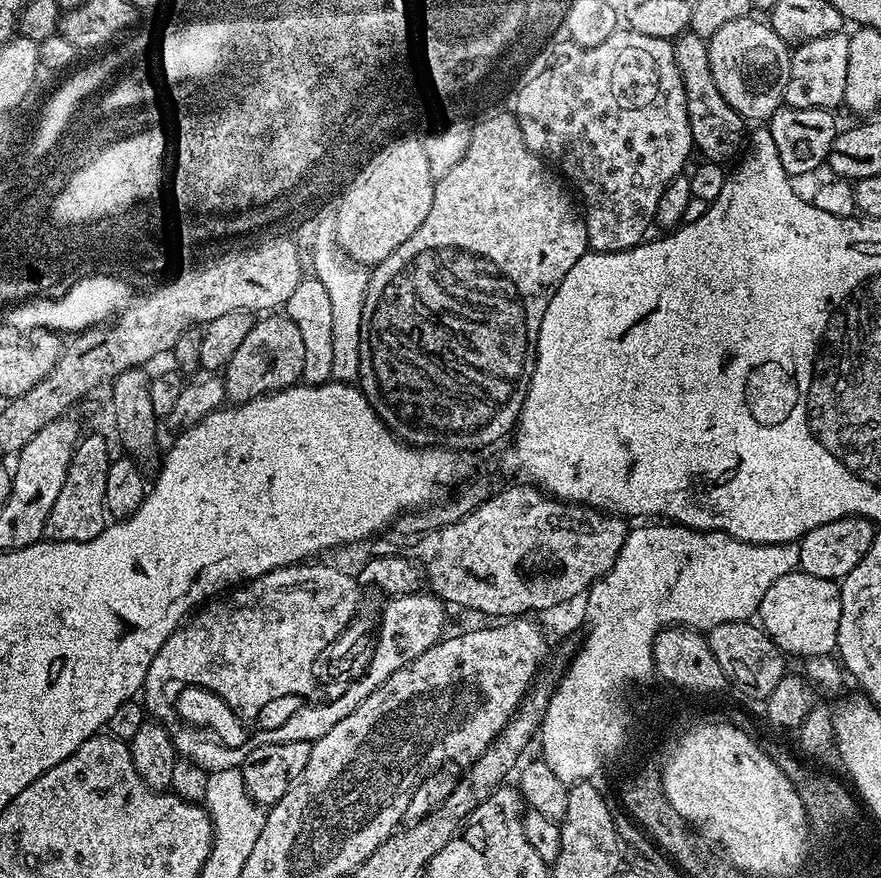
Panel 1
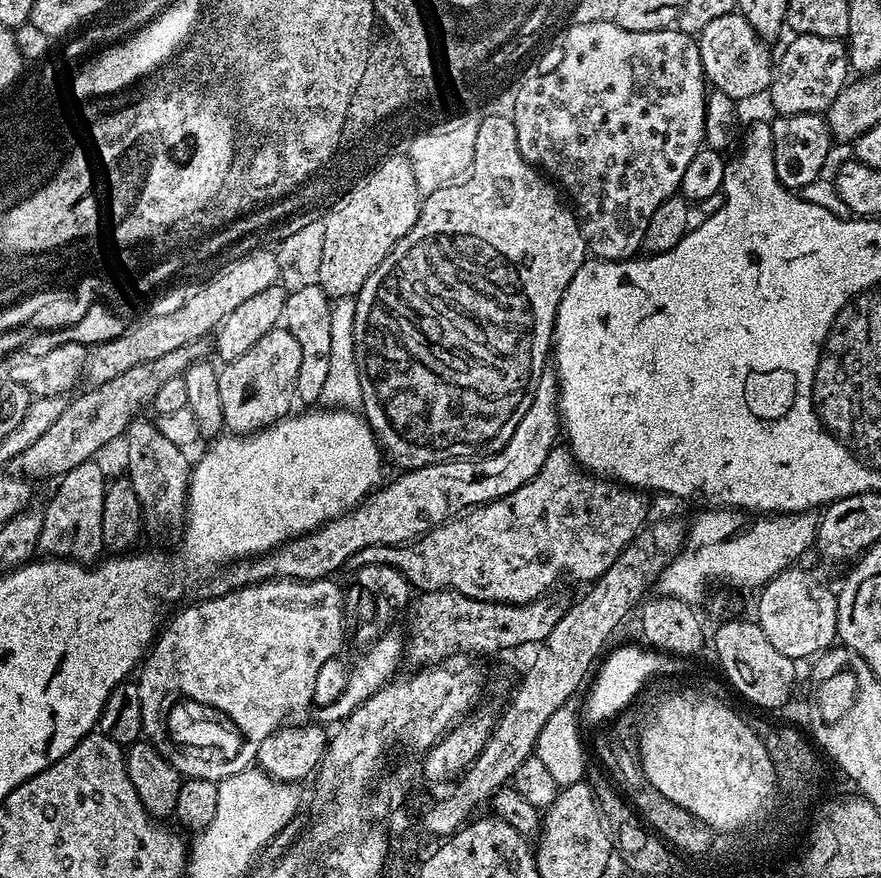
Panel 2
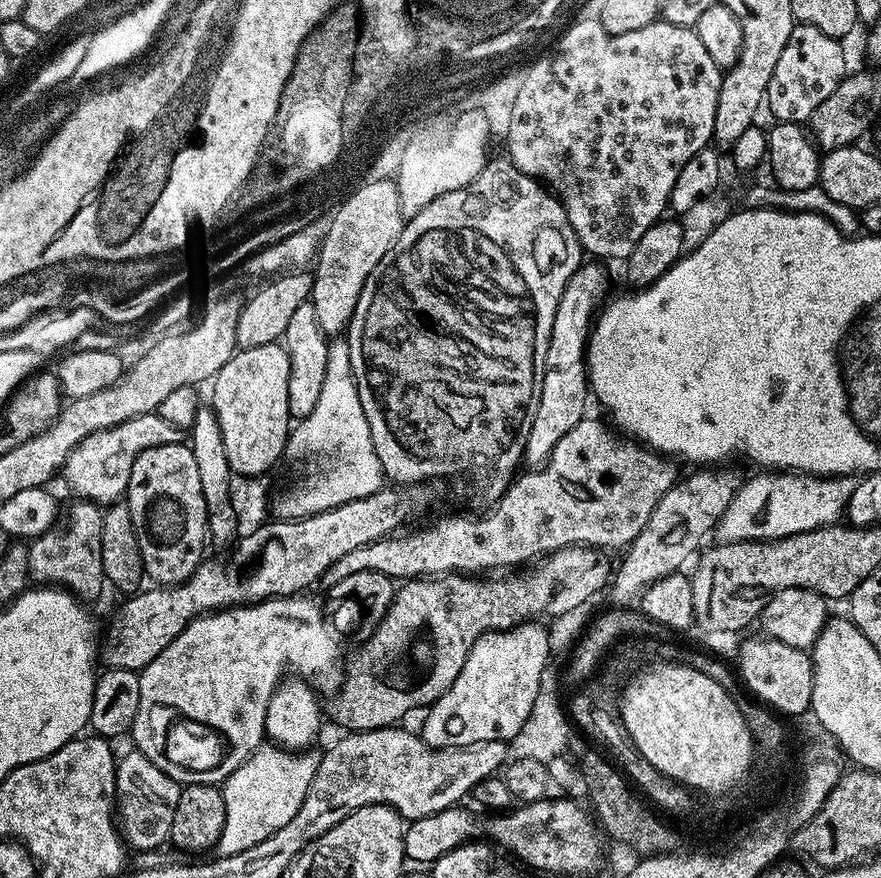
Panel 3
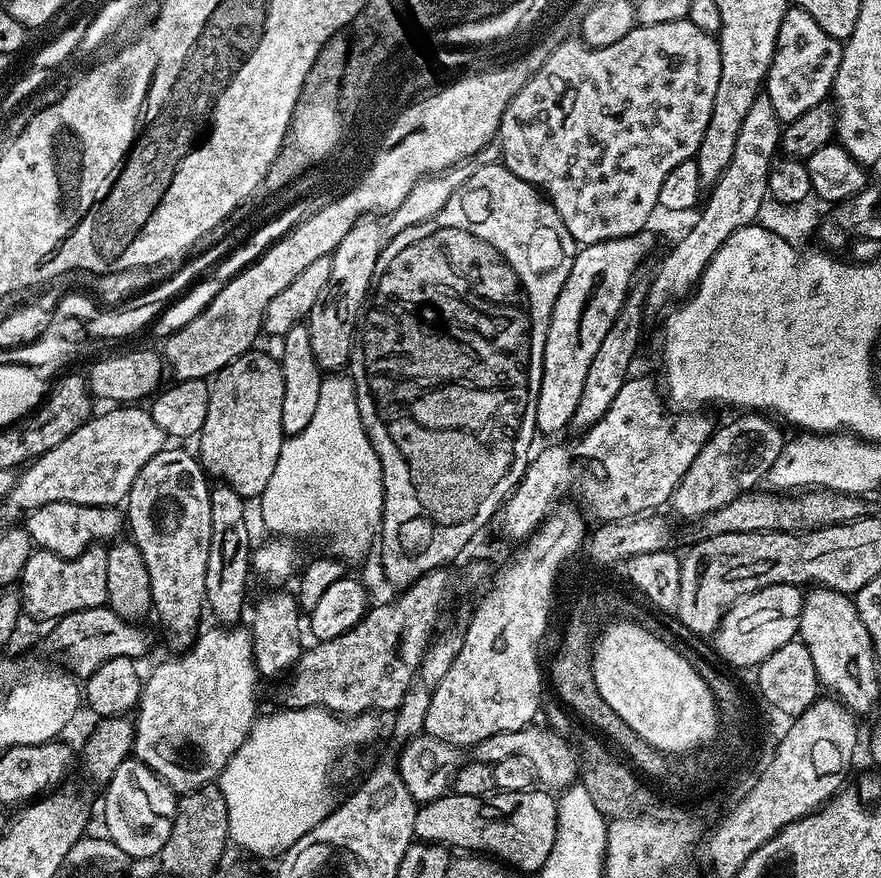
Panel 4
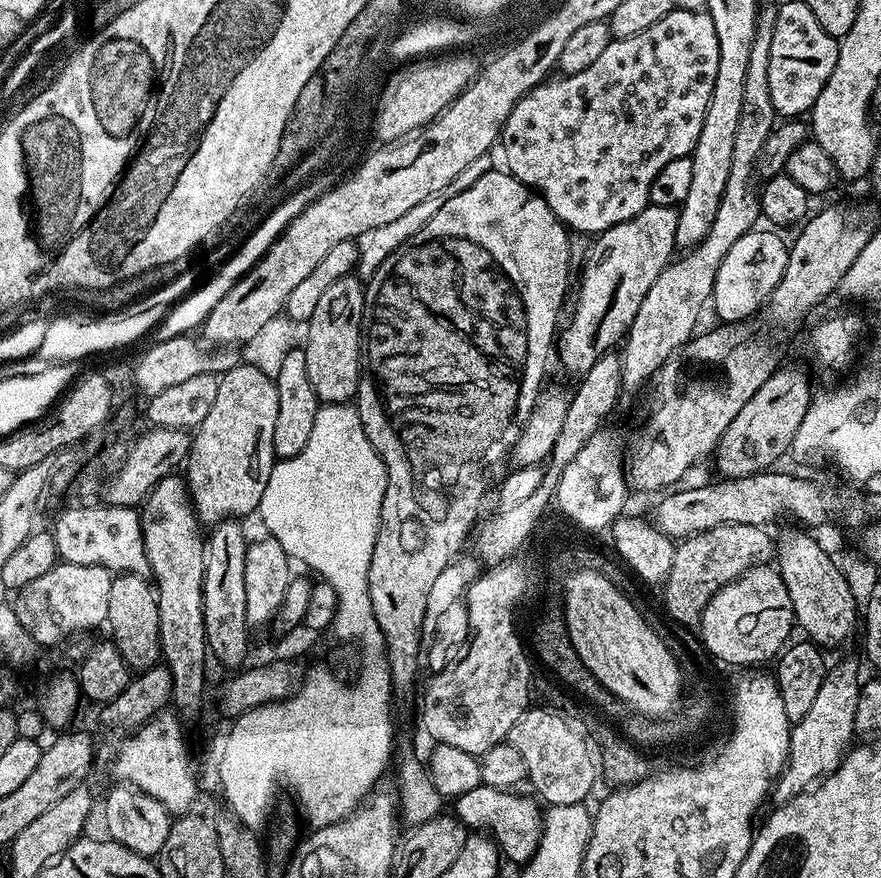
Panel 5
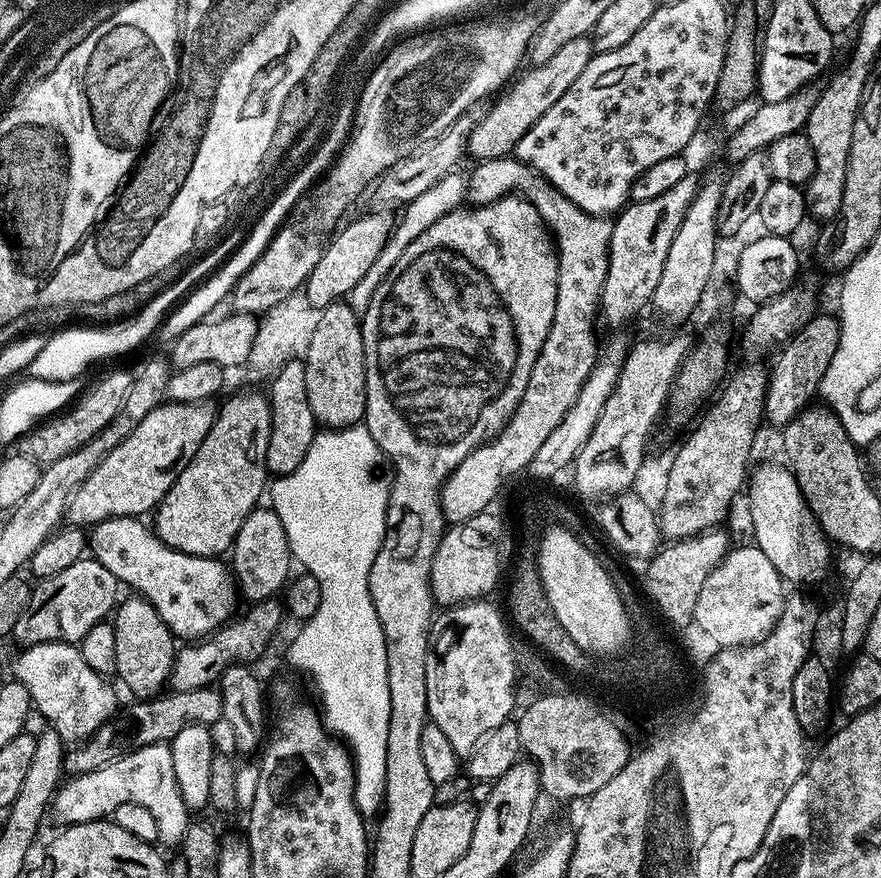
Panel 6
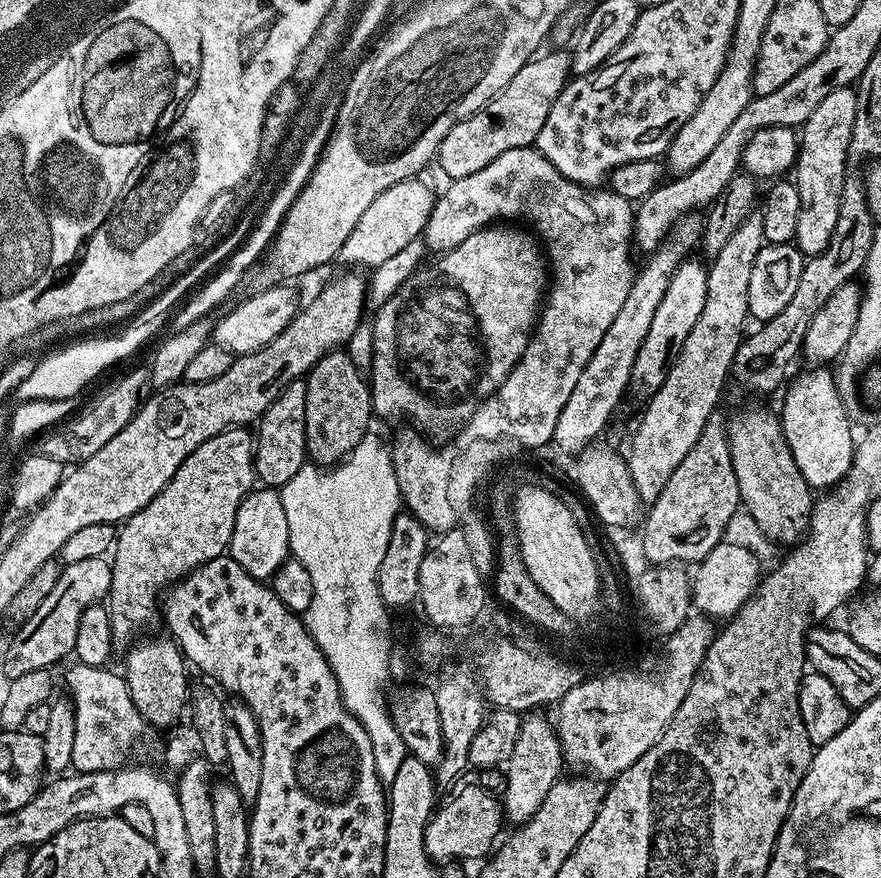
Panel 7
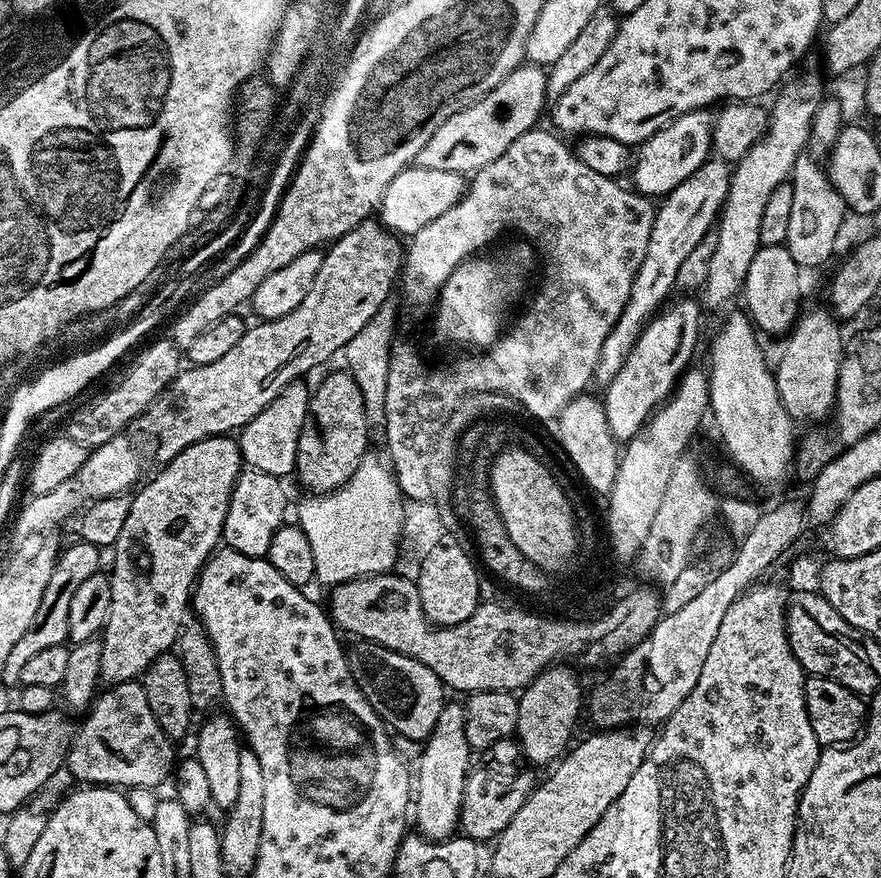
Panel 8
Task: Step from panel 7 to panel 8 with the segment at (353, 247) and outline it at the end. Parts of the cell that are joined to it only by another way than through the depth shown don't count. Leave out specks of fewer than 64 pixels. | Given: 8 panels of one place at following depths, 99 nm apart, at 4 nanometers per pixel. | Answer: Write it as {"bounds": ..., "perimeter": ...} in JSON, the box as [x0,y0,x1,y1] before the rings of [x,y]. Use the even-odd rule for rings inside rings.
{"bounds":[378,166,466,238],"perimeter":[[[419,166],[403,168],[394,178],[394,182],[390,182],[390,186],[386,186],[378,209],[379,219],[389,232],[410,238],[418,230],[422,230],[422,226],[434,222],[434,218],[446,214],[446,210],[450,210],[450,206],[459,202],[464,196],[465,187],[466,176],[463,172],[434,170]]]}

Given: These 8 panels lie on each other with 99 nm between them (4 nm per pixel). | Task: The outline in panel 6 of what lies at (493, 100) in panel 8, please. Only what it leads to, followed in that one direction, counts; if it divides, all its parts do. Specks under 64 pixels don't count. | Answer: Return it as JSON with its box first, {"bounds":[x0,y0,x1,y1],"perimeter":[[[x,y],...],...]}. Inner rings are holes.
{"bounds":[467,36,593,162],"perimeter":[[[579,36],[564,43],[550,57],[550,62],[529,67],[529,72],[525,76],[519,75],[515,79],[516,85],[514,82],[499,97],[501,100],[485,114],[484,120],[482,116],[477,123],[476,131],[468,140],[467,155],[473,156],[473,161],[476,162],[497,160],[500,156],[509,155],[522,134],[526,134],[526,130],[530,130],[530,126],[534,126],[534,122],[538,122],[538,118],[542,118],[542,114],[546,114],[546,110],[550,110],[550,106],[554,106],[554,102],[558,102],[558,98],[562,98],[562,94],[566,94],[570,86],[574,86],[575,80],[580,77],[582,70],[586,70],[593,55],[591,39]]]}

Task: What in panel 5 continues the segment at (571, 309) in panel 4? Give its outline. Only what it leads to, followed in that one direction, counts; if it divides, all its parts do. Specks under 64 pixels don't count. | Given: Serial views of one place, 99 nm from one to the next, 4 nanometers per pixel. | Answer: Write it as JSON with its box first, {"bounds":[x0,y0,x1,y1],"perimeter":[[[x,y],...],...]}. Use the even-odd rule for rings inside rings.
{"bounds":[558,204,679,377],"perimeter":[[[649,204],[634,214],[634,218],[618,222],[618,226],[599,233],[593,239],[596,241],[584,260],[584,273],[580,276],[572,317],[568,325],[566,320],[558,332],[560,364],[566,371],[573,372],[573,377],[583,376],[594,362],[598,362],[598,358],[613,351],[627,336],[642,298],[646,297],[658,274],[674,259],[679,217],[676,208]]]}

